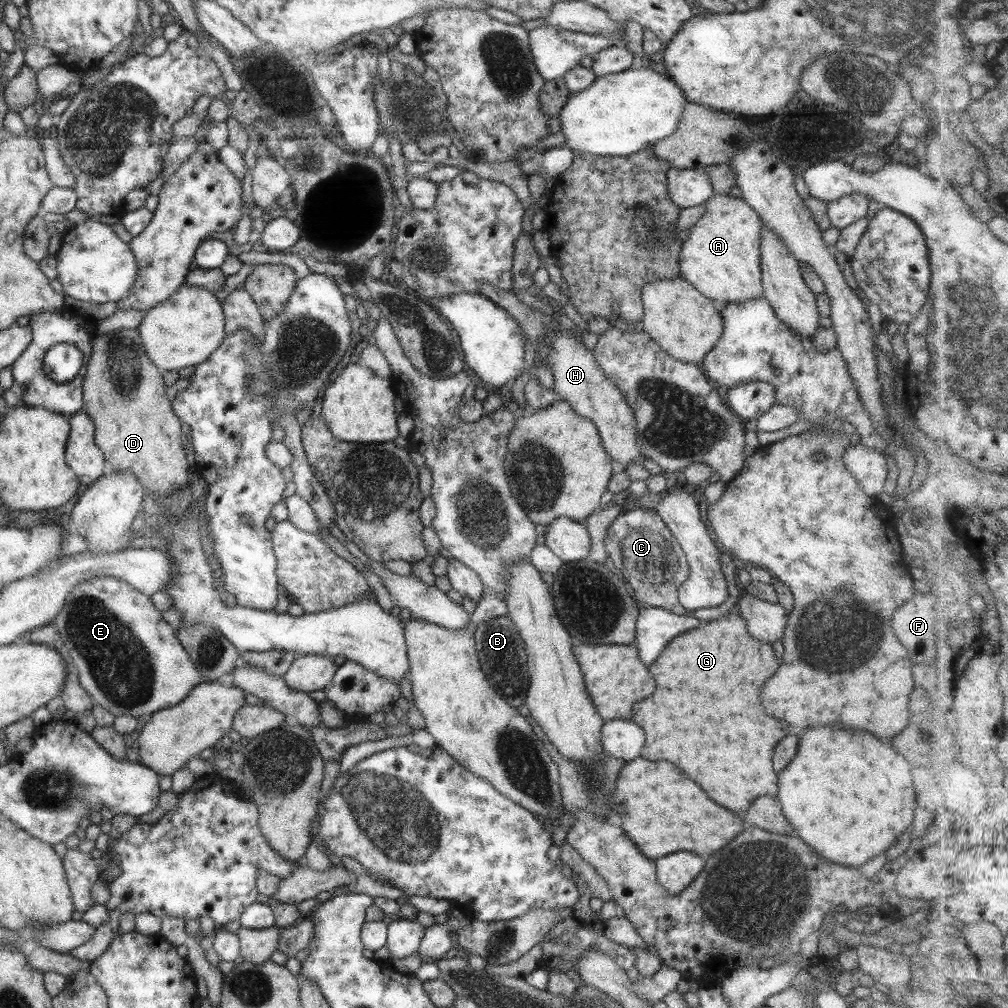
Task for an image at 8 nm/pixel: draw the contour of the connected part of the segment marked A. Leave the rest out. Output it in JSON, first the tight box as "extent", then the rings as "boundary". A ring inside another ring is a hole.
{"extent":[680,194,764,304],"boundary":[[[732,194],[712,195],[708,198],[706,212],[692,224],[690,235],[680,252],[681,278],[686,280],[692,287],[714,302],[722,304],[742,303],[748,300],[755,300],[764,296],[762,289],[761,272],[761,233],[763,222],[759,214],[741,197],[734,197]]]}

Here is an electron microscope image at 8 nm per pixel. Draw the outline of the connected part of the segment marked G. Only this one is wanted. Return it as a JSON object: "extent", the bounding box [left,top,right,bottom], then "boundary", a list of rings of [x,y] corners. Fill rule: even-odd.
{"extent":[632,612,786,812],"boundary":[[[736,612],[720,616],[718,620],[712,620],[702,628],[676,636],[664,648],[660,658],[650,666],[650,672],[658,682],[654,700],[650,696],[642,702],[636,702],[632,708],[632,722],[638,722],[638,726],[648,734],[642,758],[652,762],[668,760],[676,764],[684,774],[700,784],[708,792],[708,796],[716,800],[716,804],[734,812],[748,810],[758,796],[776,798],[779,792],[778,774],[772,770],[772,752],[786,734],[774,734],[772,728],[778,728],[778,724],[782,722],[766,716],[764,706],[760,704],[760,690],[768,676],[774,676],[776,670],[778,660],[774,656],[772,644],[754,640],[748,634],[746,620]]]}

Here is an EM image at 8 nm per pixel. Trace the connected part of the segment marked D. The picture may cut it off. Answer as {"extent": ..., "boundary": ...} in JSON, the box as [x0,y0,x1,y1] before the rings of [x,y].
{"extent":[83,329,193,496],"boundary":[[[137,329],[96,335],[85,369],[83,408],[95,424],[95,442],[109,468],[132,472],[146,494],[166,496],[188,484],[193,467],[182,447],[181,420],[168,399],[163,372],[147,356]]]}

